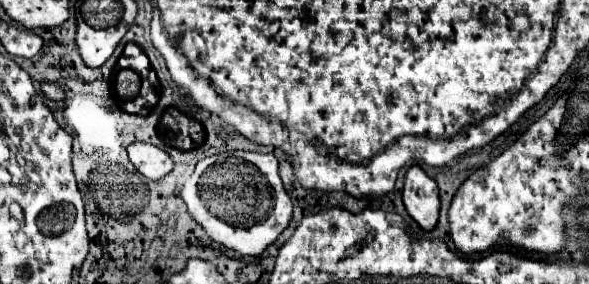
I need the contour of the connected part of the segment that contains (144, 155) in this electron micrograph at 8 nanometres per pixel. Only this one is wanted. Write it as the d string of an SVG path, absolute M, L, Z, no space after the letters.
M135 142L127 148L131 164L147 178L147 180L161 180L173 170L173 160L169 154L153 144Z

